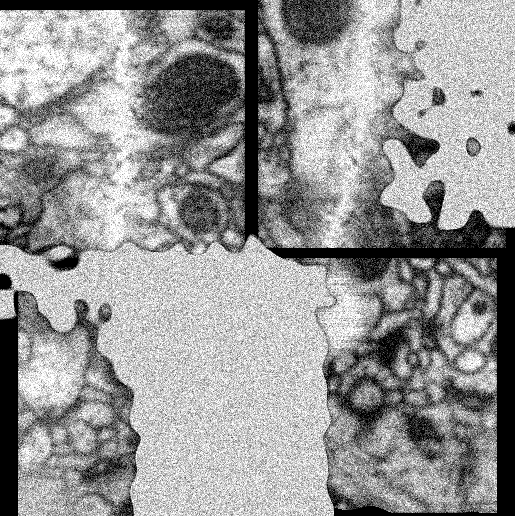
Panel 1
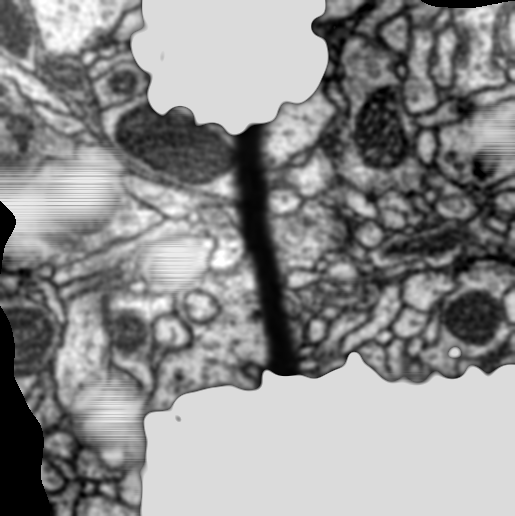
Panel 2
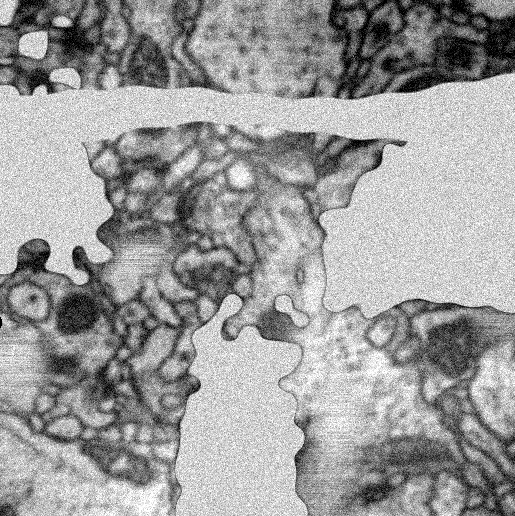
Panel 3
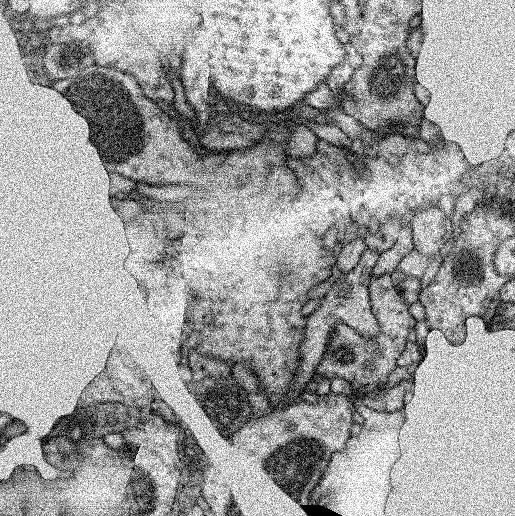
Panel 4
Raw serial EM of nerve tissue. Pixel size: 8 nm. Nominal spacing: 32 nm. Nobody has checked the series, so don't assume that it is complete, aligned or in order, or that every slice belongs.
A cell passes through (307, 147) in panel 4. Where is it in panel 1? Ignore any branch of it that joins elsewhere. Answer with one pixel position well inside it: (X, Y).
(14, 140)

